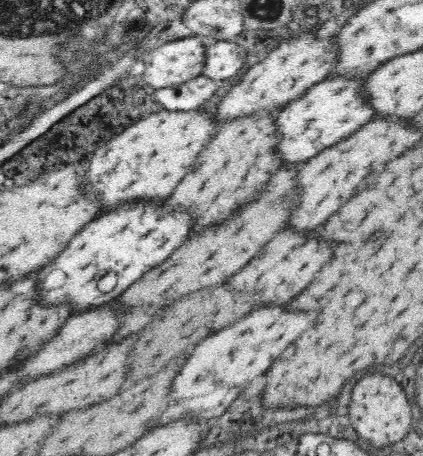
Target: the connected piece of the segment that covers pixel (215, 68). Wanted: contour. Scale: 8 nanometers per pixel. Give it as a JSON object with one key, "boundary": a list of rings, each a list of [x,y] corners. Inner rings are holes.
{"boundary":[[[216,41],[205,47],[204,67],[201,75],[216,81],[234,77],[246,63],[246,51],[231,41]]]}

